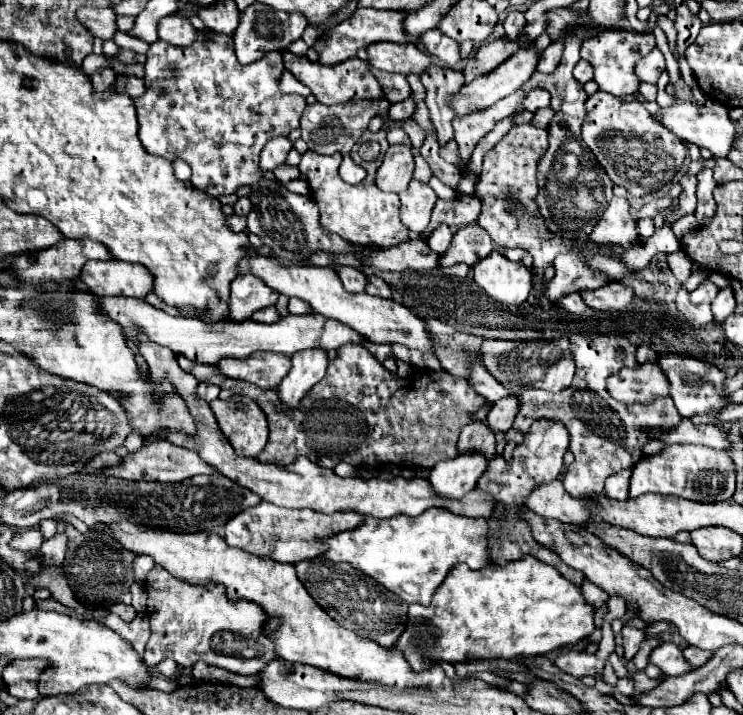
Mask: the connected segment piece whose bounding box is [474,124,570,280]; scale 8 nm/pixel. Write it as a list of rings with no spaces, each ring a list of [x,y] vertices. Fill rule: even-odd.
[[[516,124],[510,132],[484,156],[480,180],[476,182],[476,194],[482,200],[482,212],[478,226],[482,226],[498,246],[524,248],[534,258],[534,276],[544,278],[544,270],[554,262],[560,252],[568,252],[566,238],[548,232],[544,220],[538,216],[534,198],[538,194],[536,162],[548,148],[548,134],[532,124]]]

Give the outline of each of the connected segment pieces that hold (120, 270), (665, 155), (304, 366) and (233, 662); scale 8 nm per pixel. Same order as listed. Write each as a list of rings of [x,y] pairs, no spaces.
[[[90,260],[82,272],[80,282],[94,292],[94,296],[136,296],[144,298],[152,292],[152,276],[142,264],[122,260]]]
[[[598,90],[586,100],[586,110],[582,138],[616,186],[624,186],[632,196],[644,196],[672,182],[686,158],[686,146],[662,128],[636,96],[628,96],[628,102],[624,102]]]
[[[306,350],[296,352],[292,356],[292,368],[288,376],[278,386],[278,398],[288,408],[298,408],[298,402],[306,396],[306,392],[324,378],[326,374],[326,352],[324,350]]]
[[[154,566],[144,586],[148,592],[146,610],[152,626],[152,636],[144,652],[144,662],[148,666],[156,666],[164,658],[174,658],[182,666],[192,666],[202,660],[236,674],[256,674],[278,658],[272,640],[262,632],[268,620],[262,608],[246,600],[228,604],[222,584],[214,584],[214,588],[192,586],[170,576],[162,566]]]

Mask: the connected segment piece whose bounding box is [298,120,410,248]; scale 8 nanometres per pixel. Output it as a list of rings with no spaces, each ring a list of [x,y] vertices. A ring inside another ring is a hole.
[[[388,120],[384,122],[384,126],[378,130],[378,132],[370,132],[366,130],[362,134],[362,140],[354,144],[350,156],[356,164],[360,164],[368,174],[366,178],[356,184],[356,186],[350,186],[346,184],[340,176],[338,176],[338,166],[342,162],[342,154],[332,154],[332,156],[322,156],[322,154],[316,154],[312,150],[308,150],[306,154],[302,154],[302,162],[298,164],[300,172],[306,176],[308,180],[308,186],[310,186],[310,192],[312,192],[312,198],[314,202],[318,204],[320,208],[320,224],[354,242],[354,244],[360,244],[360,246],[370,246],[370,244],[376,244],[380,248],[390,248],[394,244],[400,244],[400,242],[406,242],[410,240],[408,236],[408,228],[400,222],[400,200],[398,200],[398,194],[386,194],[382,190],[378,190],[378,186],[374,184],[374,176],[376,176],[376,170],[378,166],[382,164],[382,158],[388,150],[388,140],[386,140],[386,128],[398,128],[402,126],[406,120]],[[366,140],[376,140],[382,150],[380,150],[380,156],[374,160],[374,162],[364,162],[360,156],[358,156],[358,146]]]

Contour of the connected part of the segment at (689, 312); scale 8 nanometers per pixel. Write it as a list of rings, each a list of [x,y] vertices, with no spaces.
[[[680,290],[676,296],[676,306],[678,310],[684,314],[686,322],[690,324],[690,328],[702,328],[704,324],[708,324],[712,320],[712,312],[710,312],[710,304],[700,304],[694,306],[688,298],[686,290]]]

